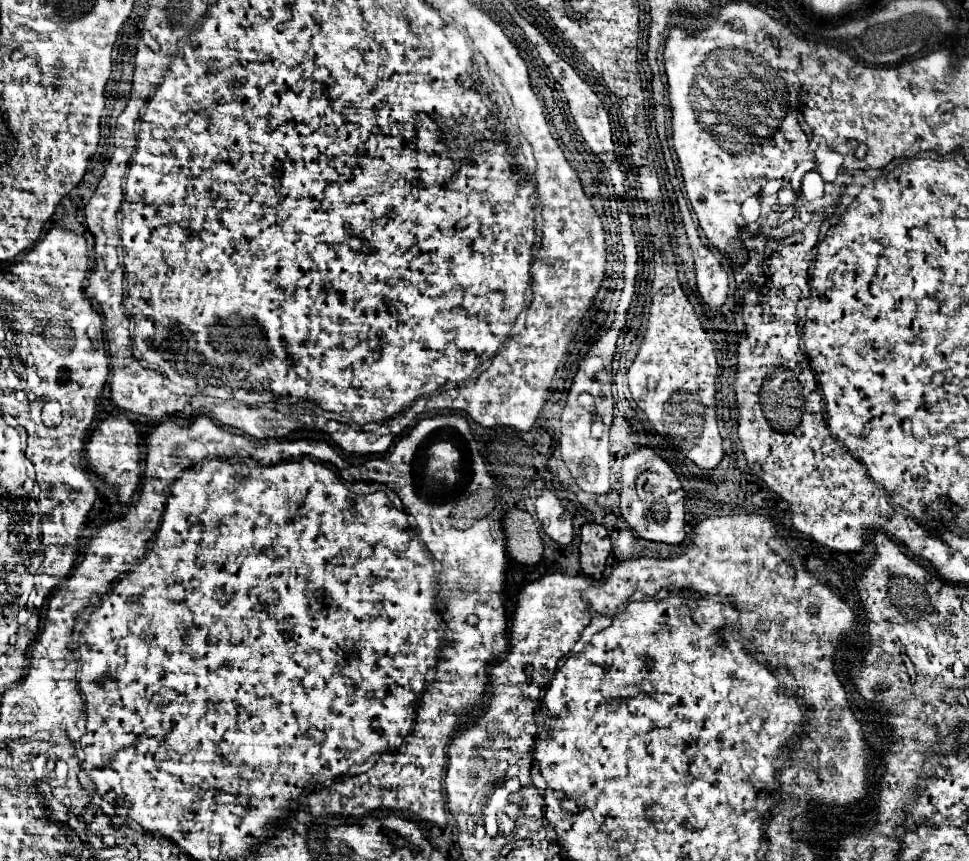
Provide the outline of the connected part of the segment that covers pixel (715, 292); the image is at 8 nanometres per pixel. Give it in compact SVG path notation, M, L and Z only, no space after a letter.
M678 194L678 206L682 212L682 222L688 234L690 248L694 252L694 270L696 270L696 288L702 304L710 310L720 310L728 298L728 274L724 272L718 256L702 242L698 228L692 222L688 202Z

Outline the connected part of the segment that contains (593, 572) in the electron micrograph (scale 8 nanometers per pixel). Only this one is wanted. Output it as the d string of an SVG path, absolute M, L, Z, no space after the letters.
M587 523L582 526L582 542L580 542L580 566L586 576L600 580L606 558L612 550L608 530L596 523Z

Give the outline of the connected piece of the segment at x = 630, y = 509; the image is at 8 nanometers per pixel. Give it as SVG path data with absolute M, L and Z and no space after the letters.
M650 448L630 452L622 460L620 484L620 514L640 538L664 544L680 544L684 540L684 490L674 470L662 458L650 452Z

